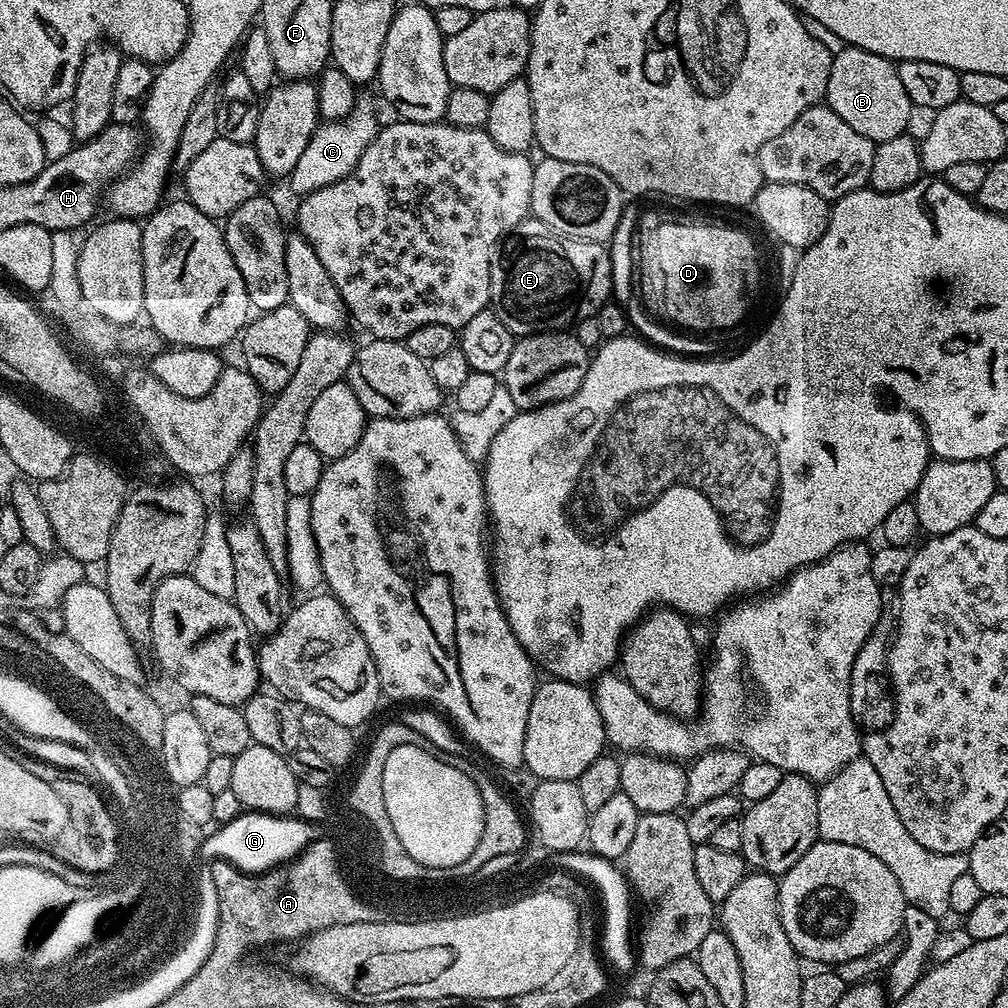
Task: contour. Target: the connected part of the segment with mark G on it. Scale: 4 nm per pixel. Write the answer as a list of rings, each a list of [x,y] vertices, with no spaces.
[[[242,812],[230,821],[221,825],[216,832],[203,839],[200,849],[211,861],[225,860],[235,867],[251,874],[267,871],[279,864],[285,864],[299,856],[309,844],[317,839],[318,830],[315,823],[301,818],[289,818],[284,814],[267,814],[262,812]]]

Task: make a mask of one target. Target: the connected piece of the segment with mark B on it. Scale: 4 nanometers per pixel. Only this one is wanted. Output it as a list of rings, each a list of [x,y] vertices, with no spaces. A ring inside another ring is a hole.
[[[851,46],[841,49],[832,57],[826,97],[828,107],[842,118],[842,122],[847,122],[852,129],[858,130],[858,134],[876,144],[905,135],[909,131],[908,123],[912,120],[914,105],[898,79],[896,64],[884,56],[870,54],[870,50]]]

